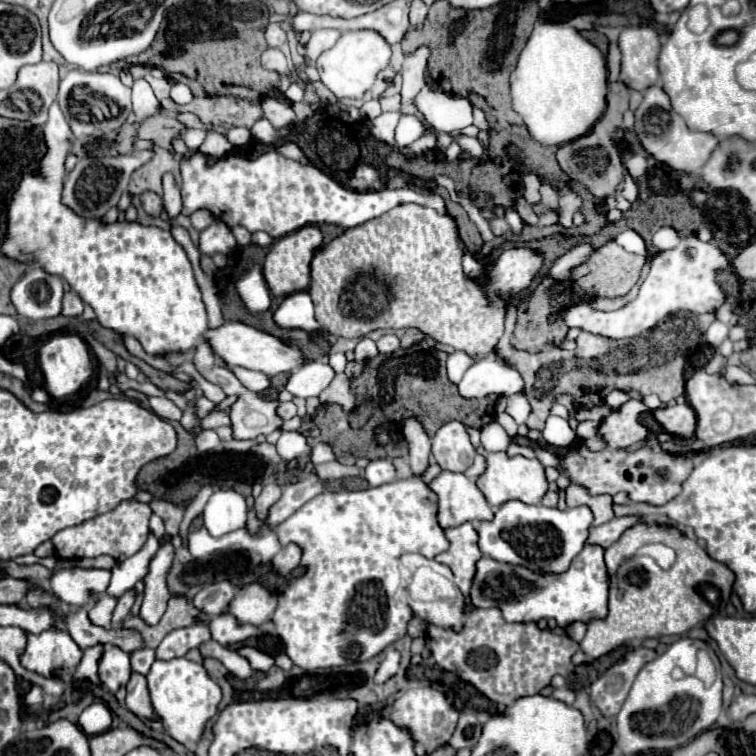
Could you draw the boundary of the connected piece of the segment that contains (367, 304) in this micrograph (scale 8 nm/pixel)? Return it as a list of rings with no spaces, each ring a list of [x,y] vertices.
[[[421,204],[395,206],[371,222],[345,230],[327,246],[319,248],[311,260],[309,296],[315,304],[315,318],[321,328],[345,338],[361,338],[377,328],[417,328],[455,350],[487,356],[495,350],[503,334],[505,310],[489,310],[481,288],[463,274],[457,218],[439,214],[435,208]]]

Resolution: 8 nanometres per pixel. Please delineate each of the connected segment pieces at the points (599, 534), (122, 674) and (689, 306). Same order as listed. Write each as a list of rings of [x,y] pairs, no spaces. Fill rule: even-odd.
[[[625,516],[625,518],[613,518],[611,522],[601,524],[601,526],[591,526],[587,544],[597,544],[601,548],[609,548],[623,534],[625,528],[633,526],[633,522],[637,522],[635,516]]]
[[[107,646],[103,650],[103,656],[99,658],[101,686],[115,694],[121,686],[127,684],[129,674],[131,674],[129,654],[125,654],[123,650],[117,650],[117,646]]]
[[[683,236],[681,242],[665,252],[659,252],[651,260],[651,270],[643,284],[639,286],[639,294],[627,306],[615,312],[601,312],[591,308],[587,302],[579,302],[565,312],[565,324],[591,332],[595,336],[607,336],[613,340],[625,340],[641,336],[641,332],[653,328],[659,320],[677,314],[677,312],[693,312],[693,314],[713,314],[723,302],[725,294],[717,284],[717,272],[733,270],[727,254],[707,242],[701,242],[697,236]]]

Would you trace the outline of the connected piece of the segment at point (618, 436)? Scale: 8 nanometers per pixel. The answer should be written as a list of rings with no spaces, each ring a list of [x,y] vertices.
[[[629,400],[613,410],[599,426],[601,438],[613,448],[627,448],[639,440],[645,440],[649,430],[639,422],[641,402]]]

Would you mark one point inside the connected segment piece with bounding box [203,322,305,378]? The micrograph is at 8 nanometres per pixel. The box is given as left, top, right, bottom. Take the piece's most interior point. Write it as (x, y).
(237, 344)

